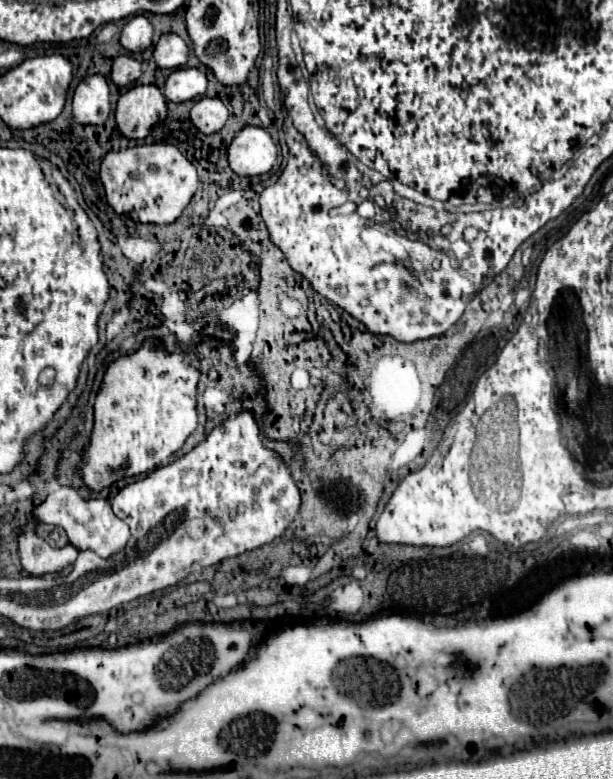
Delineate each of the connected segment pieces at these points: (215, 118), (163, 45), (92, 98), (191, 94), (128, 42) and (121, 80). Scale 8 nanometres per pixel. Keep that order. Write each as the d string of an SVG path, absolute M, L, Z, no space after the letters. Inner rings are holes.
M200 98L190 110L190 122L202 134L216 134L228 120L228 110L218 98Z
M162 34L154 46L154 62L160 68L174 70L184 66L188 60L188 46L176 34Z
M104 76L84 78L72 96L72 118L78 124L100 126L110 114L110 90Z
M182 68L166 78L164 96L170 102L194 100L206 92L206 76L196 68Z
M134 16L120 34L120 44L128 50L128 52L142 52L152 44L152 36L154 36L154 28L148 22L148 18L144 16Z
M118 56L112 62L112 82L116 86L134 84L140 78L140 62L130 56Z

